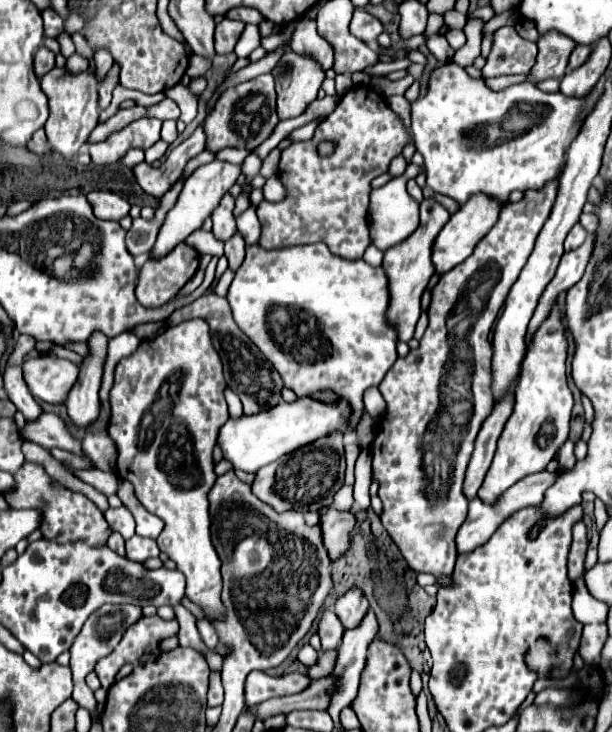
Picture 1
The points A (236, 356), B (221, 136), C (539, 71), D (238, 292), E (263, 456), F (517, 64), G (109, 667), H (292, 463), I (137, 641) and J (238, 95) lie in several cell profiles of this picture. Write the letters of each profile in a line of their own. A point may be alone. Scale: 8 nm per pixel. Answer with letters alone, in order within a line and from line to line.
A
B J
C
D
E
F
G I
H

